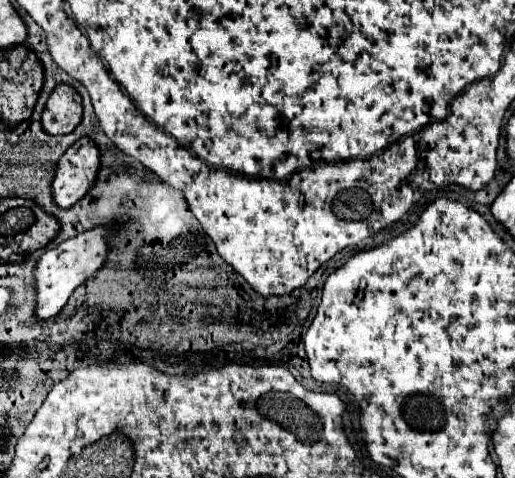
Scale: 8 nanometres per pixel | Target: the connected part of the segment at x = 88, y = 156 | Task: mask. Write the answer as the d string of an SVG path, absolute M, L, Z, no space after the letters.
M79 138L61 156L57 174L53 180L53 198L61 208L69 208L79 202L97 182L101 166L101 150L89 138Z

